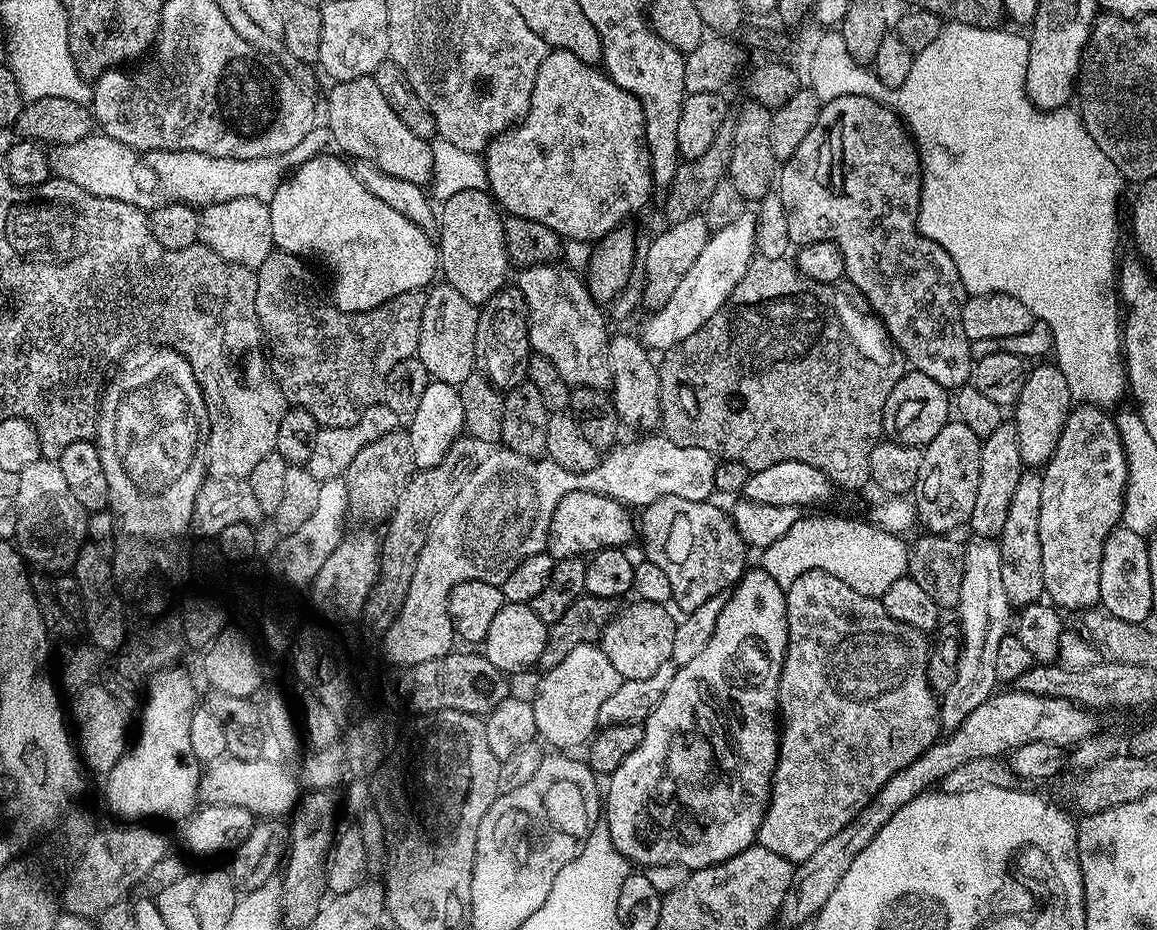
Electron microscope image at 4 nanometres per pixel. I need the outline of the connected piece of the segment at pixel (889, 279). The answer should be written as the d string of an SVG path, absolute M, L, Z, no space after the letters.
M868 96L834 98L821 107L818 122L814 122L810 134L806 134L806 138L802 138L802 146L798 146L798 150L794 150L794 154L789 160L783 161L778 172L778 195L786 206L786 214L790 222L790 238L793 245L803 246L810 242L822 242L823 240L829 240L838 245L844 255L847 283L852 283L868 299L869 306L880 315L880 320L884 323L885 330L888 331L887 335L900 347L900 351L904 353L905 361L915 371L926 374L926 378L934 378L934 382L938 382L942 387L955 390L965 387L971 381L974 367L974 361L970 354L972 341L968 339L966 330L962 330L962 310L964 309L966 293L958 272L958 266L954 264L954 258L950 258L950 254L946 254L946 250L942 246L938 246L938 242L929 244L927 240L921 240L920 237L913 235L913 212L916 209L917 187L916 157L912 155L914 147L914 141L904 121L887 104L872 100Z

